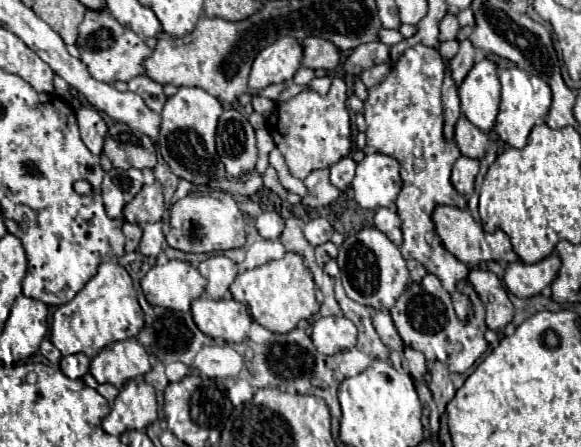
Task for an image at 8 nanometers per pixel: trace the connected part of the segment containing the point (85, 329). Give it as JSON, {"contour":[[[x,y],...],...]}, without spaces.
{"contour":[[[118,262],[100,264],[98,274],[70,300],[56,308],[50,326],[52,344],[64,354],[86,354],[94,358],[104,346],[138,336],[144,326],[144,312],[138,304],[130,274]]]}

